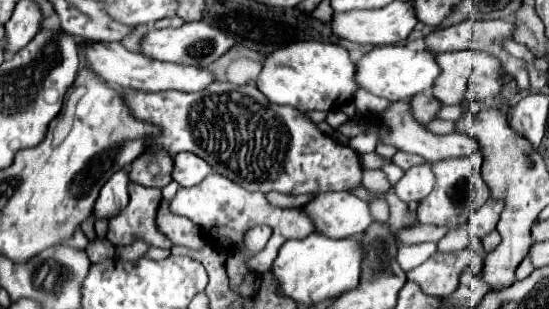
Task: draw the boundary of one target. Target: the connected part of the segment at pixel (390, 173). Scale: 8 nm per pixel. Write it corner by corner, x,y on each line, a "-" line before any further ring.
385,163
383,167
381,167
381,171
387,175
387,179
389,179
389,183
391,185
397,185
397,181
403,177
403,169
399,169
397,165
393,165
393,163

